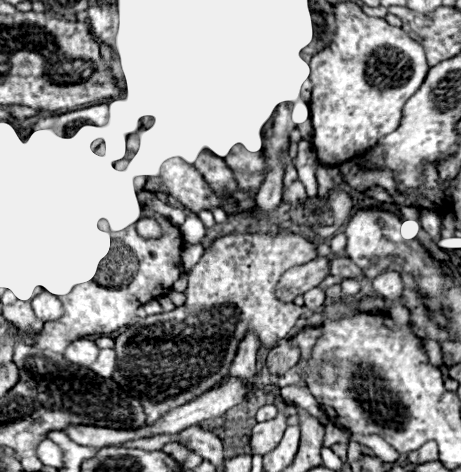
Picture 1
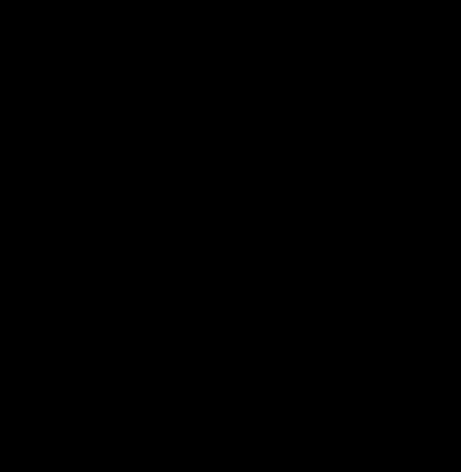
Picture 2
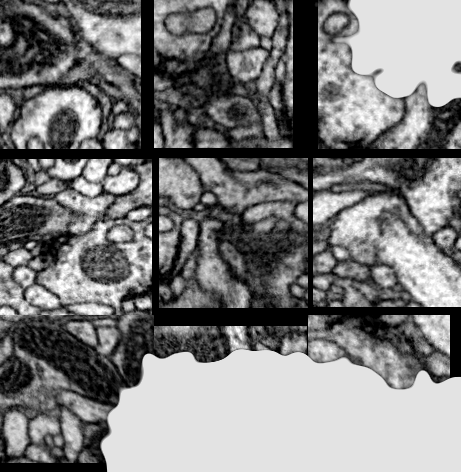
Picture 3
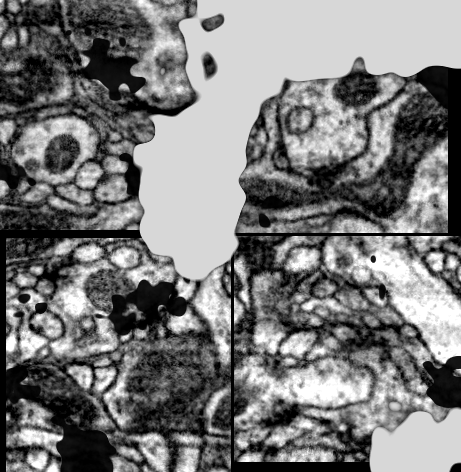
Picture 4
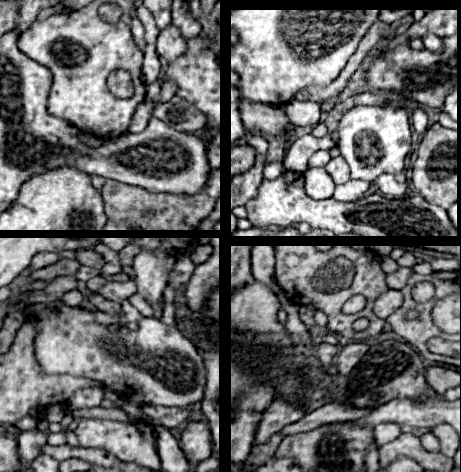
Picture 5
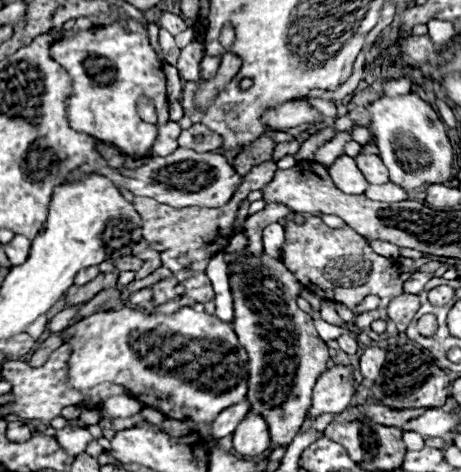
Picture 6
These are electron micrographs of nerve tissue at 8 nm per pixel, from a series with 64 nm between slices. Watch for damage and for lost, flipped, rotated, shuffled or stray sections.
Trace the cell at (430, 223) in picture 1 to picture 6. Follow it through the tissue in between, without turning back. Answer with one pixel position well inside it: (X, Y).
(16, 253)

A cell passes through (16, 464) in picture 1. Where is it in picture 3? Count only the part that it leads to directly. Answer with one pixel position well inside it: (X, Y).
(16, 433)

